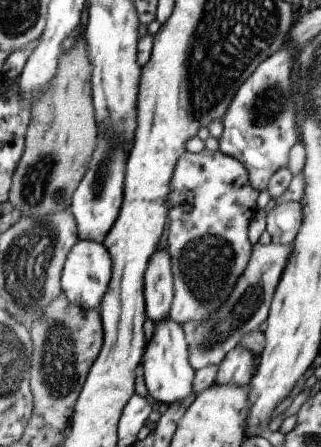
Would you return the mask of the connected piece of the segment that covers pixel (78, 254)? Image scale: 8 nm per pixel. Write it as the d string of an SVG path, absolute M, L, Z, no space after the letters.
M78 238L66 254L60 272L60 290L74 305L97 311L102 294L107 290L111 267L109 253L102 243Z

